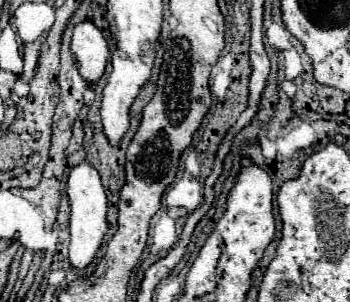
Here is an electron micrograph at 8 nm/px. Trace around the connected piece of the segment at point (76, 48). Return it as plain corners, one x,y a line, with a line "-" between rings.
83,21
73,29
71,53
81,77
87,83
97,83
105,73
107,61
111,57
107,39
91,21

